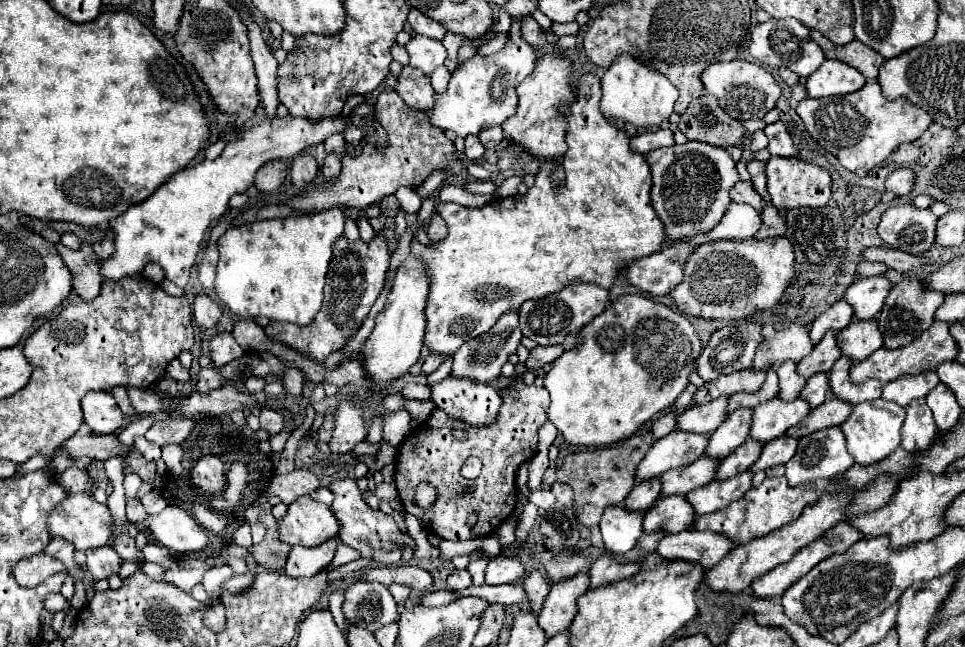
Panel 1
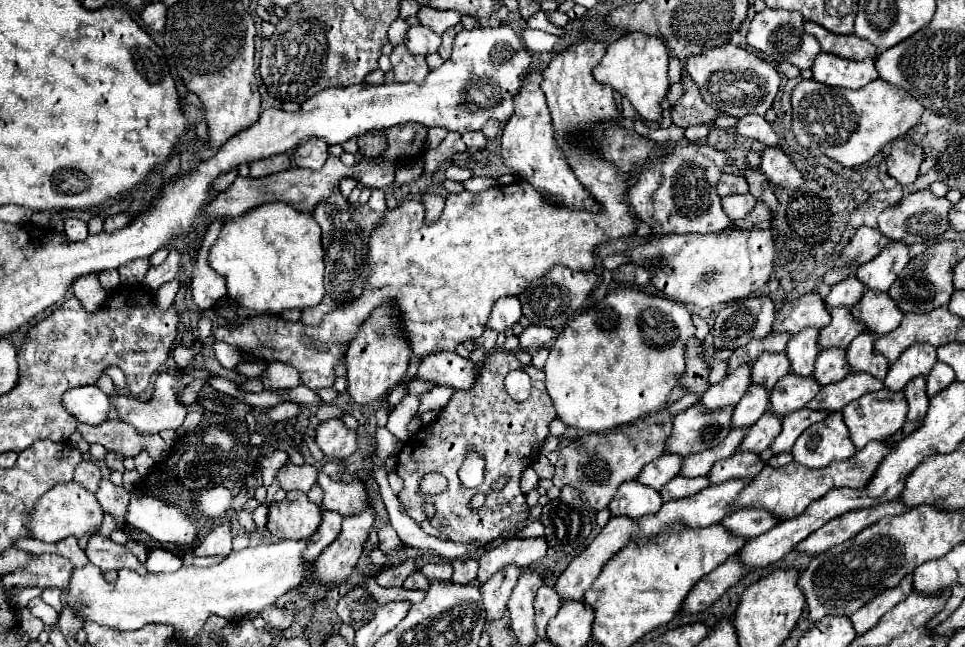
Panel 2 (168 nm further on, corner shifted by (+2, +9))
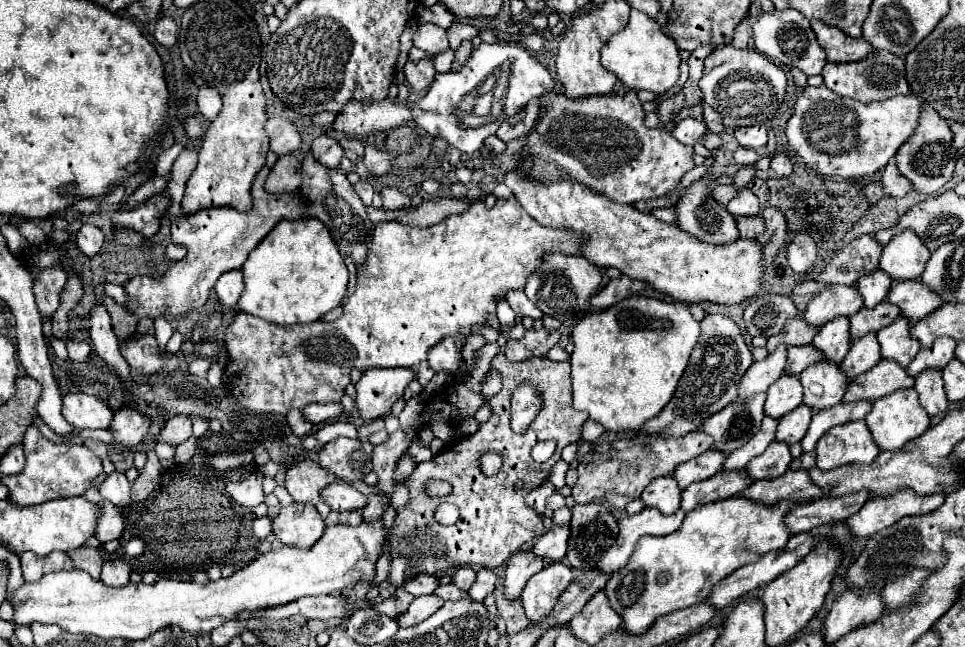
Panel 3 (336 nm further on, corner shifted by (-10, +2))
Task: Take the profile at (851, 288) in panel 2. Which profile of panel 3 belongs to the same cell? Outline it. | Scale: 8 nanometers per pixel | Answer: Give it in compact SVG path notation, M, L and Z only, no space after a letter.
M875 270L875 272L859 278L857 288L863 296L863 306L873 308L879 302L883 302L891 290L891 284L893 284L893 280L883 270Z

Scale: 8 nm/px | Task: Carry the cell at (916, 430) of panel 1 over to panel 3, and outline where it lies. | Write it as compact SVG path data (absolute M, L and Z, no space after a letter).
M923 370L915 378L915 390L917 390L919 402L927 410L927 414L935 416L935 414L941 414L949 408L947 394L943 390L941 370Z

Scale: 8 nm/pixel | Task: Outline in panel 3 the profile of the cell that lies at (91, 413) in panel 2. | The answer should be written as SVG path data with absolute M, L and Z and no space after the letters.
M71 392L63 398L63 416L75 428L107 428L111 424L113 412L99 402L99 398L91 398L89 394Z

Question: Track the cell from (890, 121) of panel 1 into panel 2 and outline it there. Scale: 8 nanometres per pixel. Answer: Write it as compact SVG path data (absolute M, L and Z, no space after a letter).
M881 79L867 83L861 89L835 89L817 81L801 81L791 95L793 123L791 131L799 145L815 155L827 155L843 167L859 167L877 155L889 141L911 131L923 107L907 91L895 91Z

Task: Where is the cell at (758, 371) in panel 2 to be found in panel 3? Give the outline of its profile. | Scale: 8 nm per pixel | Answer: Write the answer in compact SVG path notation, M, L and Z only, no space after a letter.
M813 344L807 346L793 346L789 348L789 360L787 360L787 374L801 374L809 364L823 360L823 352L815 348Z

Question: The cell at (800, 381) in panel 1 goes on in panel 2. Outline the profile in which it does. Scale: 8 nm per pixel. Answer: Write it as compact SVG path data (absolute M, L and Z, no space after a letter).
M807 329L801 331L799 335L793 335L785 347L785 355L791 363L791 373L799 375L799 377L811 377L813 375L813 365L815 365L815 357L819 353L819 347L815 343L817 339L815 329Z

